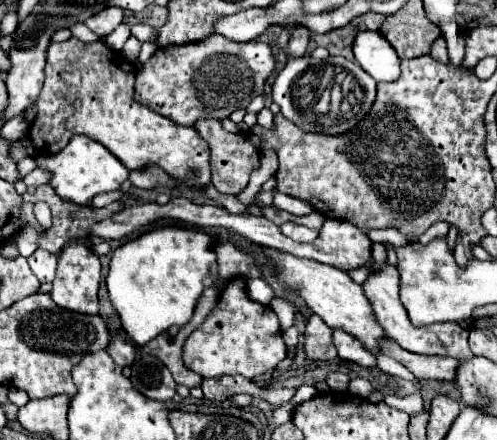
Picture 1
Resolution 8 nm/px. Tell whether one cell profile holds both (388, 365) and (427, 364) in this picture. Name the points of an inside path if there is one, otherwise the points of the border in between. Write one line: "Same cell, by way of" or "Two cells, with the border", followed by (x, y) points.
Two cells, with the border (381, 353), (392, 357), (401, 365), (404, 365), (417, 379)

